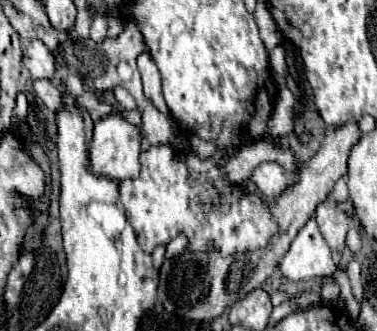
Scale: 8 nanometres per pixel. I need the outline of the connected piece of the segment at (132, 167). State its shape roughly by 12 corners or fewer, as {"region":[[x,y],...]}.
{"region":[[117,114],[95,122],[87,170],[139,176],[141,132]]}

